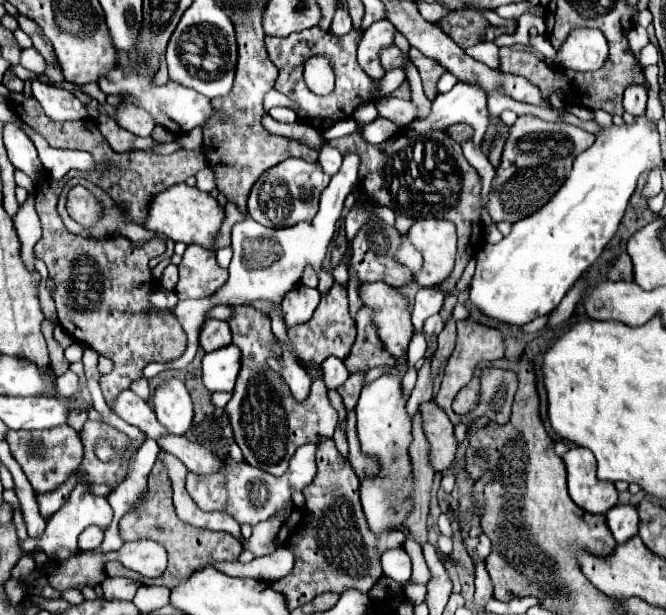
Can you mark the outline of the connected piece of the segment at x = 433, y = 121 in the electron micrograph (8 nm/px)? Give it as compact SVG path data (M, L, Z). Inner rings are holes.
M456 83L452 91L440 93L432 101L432 111L424 119L412 121L404 133L416 137L426 131L445 130L451 125L466 123L474 127L473 142L480 146L480 141L488 127L488 109L484 91L476 85Z

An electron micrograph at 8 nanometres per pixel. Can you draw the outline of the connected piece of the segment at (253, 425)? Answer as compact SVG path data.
M234 307L234 315L232 319L228 319L228 325L234 337L232 343L236 343L242 353L242 367L236 379L236 387L230 403L226 405L226 413L234 431L234 441L242 449L246 463L272 475L284 475L288 471L290 457L300 445L320 441L318 429L312 423L314 417L319 417L321 423L331 417L331 431L328 430L328 436L323 436L331 438L338 425L338 414L330 405L328 389L322 379L315 379L310 397L304 403L298 403L294 401L286 381L268 367L266 361L270 357L276 357L276 337L270 331L270 319L264 313L252 307Z

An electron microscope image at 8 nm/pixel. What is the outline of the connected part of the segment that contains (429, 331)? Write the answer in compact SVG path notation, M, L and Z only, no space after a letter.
M436 313L436 315L428 317L428 319L426 319L426 323L424 323L424 335L428 335L428 337L438 335L442 329L444 329L444 319L440 317L440 313Z

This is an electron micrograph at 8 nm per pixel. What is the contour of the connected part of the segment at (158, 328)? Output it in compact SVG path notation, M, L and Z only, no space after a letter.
M69 172L61 180L45 178L36 187L35 209L42 221L42 239L36 243L34 253L46 263L56 283L54 301L64 331L98 355L114 361L112 373L100 379L104 399L110 403L120 391L128 389L134 379L142 377L142 369L148 363L172 361L172 343L174 359L178 359L186 349L186 335L170 309L158 309L148 299L158 287L148 261L166 251L164 241L154 239L142 249L132 249L130 241L120 233L96 241L66 229L58 214L57 202L67 178L78 173Z

